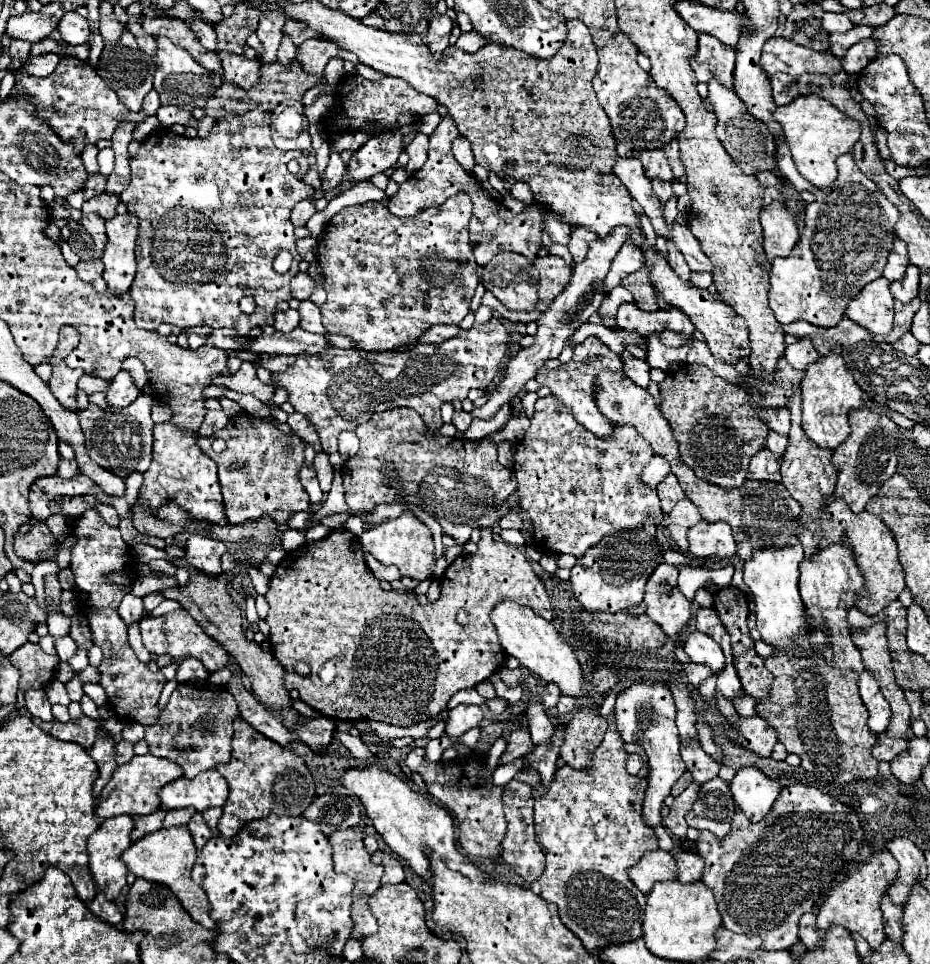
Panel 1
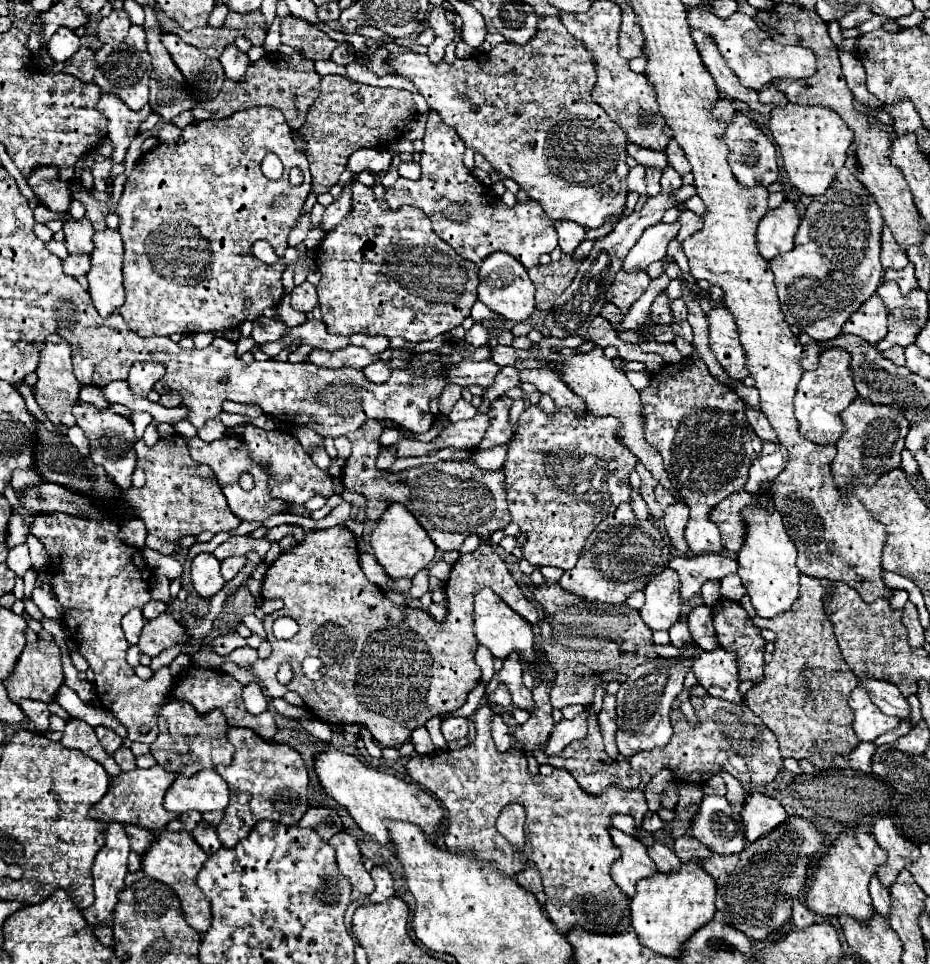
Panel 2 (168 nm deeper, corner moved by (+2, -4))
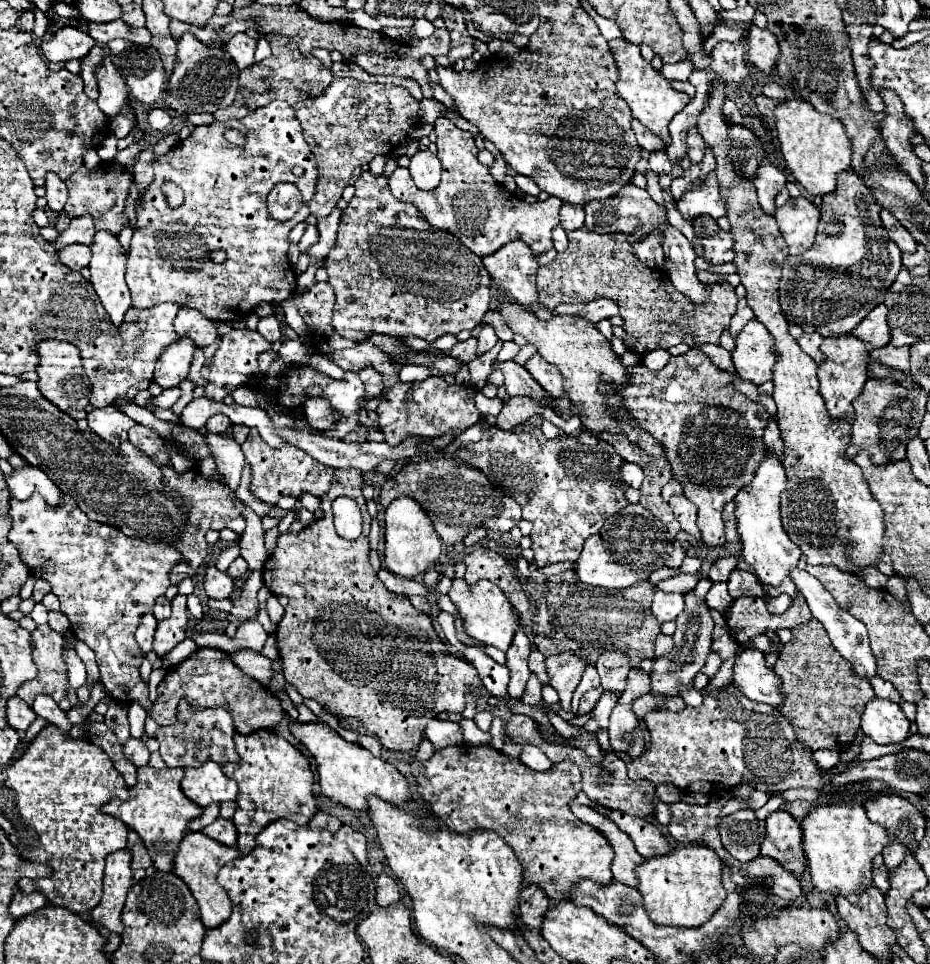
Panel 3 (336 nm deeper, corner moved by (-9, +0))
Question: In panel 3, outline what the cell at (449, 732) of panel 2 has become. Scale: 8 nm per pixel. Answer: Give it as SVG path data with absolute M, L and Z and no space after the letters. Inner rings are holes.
M432 718L424 730L426 738L434 744L436 750L442 750L446 746L456 746L462 742L462 730L456 722L448 722L448 720L438 720Z

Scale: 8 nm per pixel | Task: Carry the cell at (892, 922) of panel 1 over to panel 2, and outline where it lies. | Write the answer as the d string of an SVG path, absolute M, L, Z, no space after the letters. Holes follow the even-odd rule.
M873 876L871 884L869 884L869 892L871 892L871 898L873 898L873 906L875 906L875 912L883 918L889 916L889 910L891 910L891 894L887 888L881 886L881 882L877 880L877 876Z

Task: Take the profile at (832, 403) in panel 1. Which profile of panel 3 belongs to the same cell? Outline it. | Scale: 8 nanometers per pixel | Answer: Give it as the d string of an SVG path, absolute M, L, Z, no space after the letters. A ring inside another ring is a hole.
M836 336L836 338L824 338L820 344L820 350L824 352L826 360L818 366L818 380L820 380L820 396L826 402L826 408L832 418L840 420L854 420L854 408L852 400L862 392L864 382L868 378L868 346L860 342L856 336Z

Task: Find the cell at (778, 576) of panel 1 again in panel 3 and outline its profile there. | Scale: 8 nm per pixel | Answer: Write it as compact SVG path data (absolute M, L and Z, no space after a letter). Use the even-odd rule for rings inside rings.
M766 452L764 460L760 462L756 476L748 486L744 486L734 502L736 502L736 528L742 542L742 558L752 564L756 576L762 580L764 586L778 586L786 576L788 568L798 564L800 548L788 538L788 534L782 528L780 520L780 494L786 488L786 472L778 458L774 458L774 452Z

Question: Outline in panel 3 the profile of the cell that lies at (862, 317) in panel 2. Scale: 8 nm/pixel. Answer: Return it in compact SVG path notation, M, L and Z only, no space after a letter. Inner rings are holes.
M884 304L876 306L854 330L852 336L856 336L858 340L870 344L872 348L882 348L890 342L890 328L886 324L886 314L888 308Z

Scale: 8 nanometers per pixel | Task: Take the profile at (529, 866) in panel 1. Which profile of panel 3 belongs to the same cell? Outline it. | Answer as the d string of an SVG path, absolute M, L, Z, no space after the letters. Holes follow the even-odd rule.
M528 886L522 892L522 902L520 902L520 918L528 930L540 930L542 918L546 910L550 908L550 902L544 894L542 888Z

